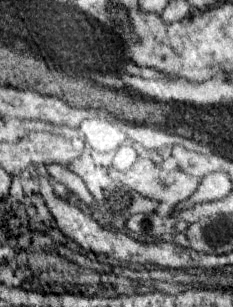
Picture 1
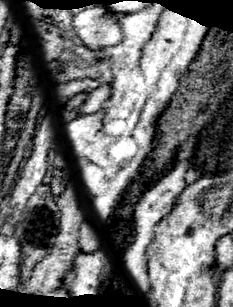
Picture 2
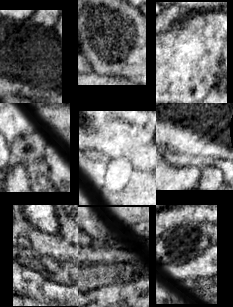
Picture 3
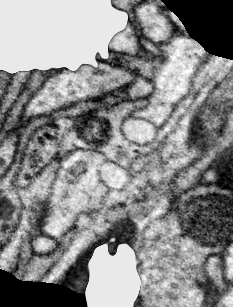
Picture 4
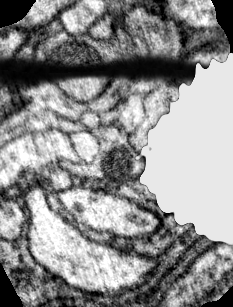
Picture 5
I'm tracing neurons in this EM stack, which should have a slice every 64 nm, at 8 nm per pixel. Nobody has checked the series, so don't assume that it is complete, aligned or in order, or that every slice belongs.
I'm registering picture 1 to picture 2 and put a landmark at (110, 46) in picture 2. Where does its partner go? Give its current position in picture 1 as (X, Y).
(2, 169)

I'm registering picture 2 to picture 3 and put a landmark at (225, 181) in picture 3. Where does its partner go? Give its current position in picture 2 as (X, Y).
(84, 257)

